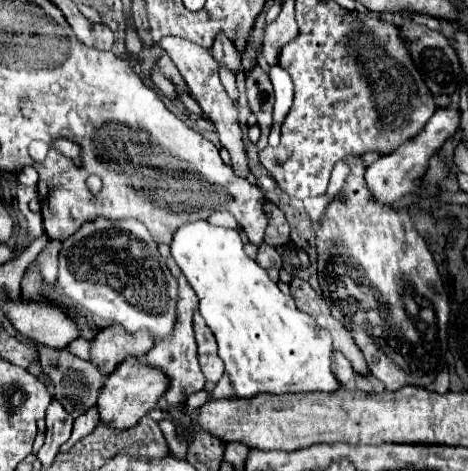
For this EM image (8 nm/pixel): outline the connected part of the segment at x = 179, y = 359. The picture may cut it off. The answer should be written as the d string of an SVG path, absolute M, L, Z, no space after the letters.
M181 275L181 277L179 277L179 303L177 303L177 329L173 331L171 337L159 341L159 343L145 355L145 359L147 359L147 363L149 363L151 367L157 367L157 369L161 369L161 371L167 375L169 387L167 387L165 399L167 399L167 403L171 405L173 417L181 419L185 425L191 425L191 419L185 417L185 415L181 415L179 407L181 407L181 403L185 401L187 395L201 391L203 385L205 385L205 377L203 377L203 371L201 371L199 361L197 361L197 343L195 343L195 335L193 335L193 325L191 325L191 317L193 317L195 307L197 307L197 295L195 295L195 291L191 289L191 285L187 283L187 279Z

